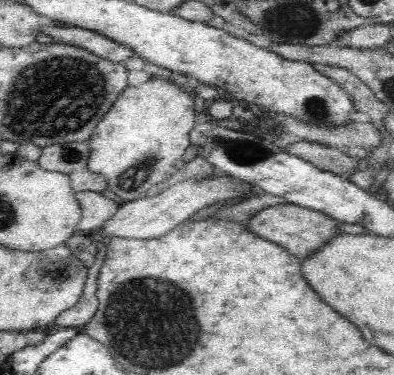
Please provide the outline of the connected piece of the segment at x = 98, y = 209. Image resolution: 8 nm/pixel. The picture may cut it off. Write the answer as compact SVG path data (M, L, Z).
M82 190L77 191L77 201L82 210L77 230L88 233L96 228L102 228L103 224L115 216L120 204L103 196L99 191Z

